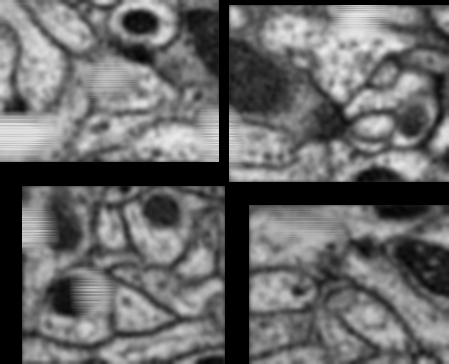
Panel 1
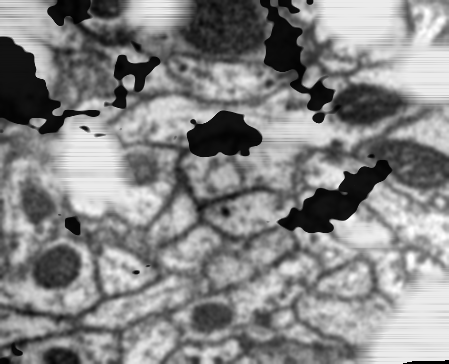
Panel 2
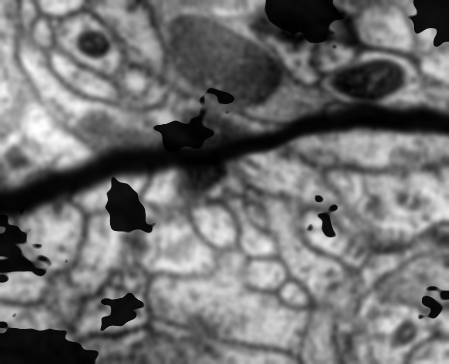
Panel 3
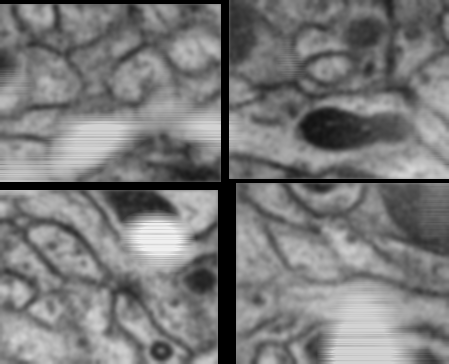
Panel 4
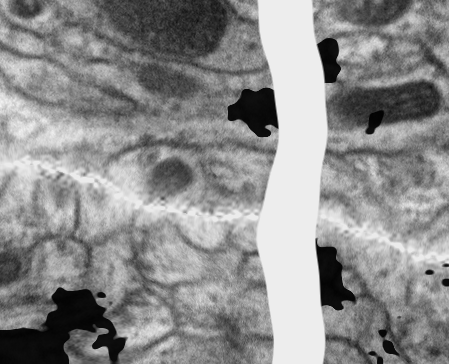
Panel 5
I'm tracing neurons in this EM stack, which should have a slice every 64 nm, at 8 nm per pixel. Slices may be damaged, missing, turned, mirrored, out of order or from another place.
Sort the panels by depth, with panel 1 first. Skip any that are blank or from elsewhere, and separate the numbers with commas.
1, 2, 4, 5, 3

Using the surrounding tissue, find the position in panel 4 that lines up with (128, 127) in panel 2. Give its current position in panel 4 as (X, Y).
(327, 302)

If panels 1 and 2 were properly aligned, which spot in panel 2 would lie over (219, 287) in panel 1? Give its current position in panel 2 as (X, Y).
(204, 234)

